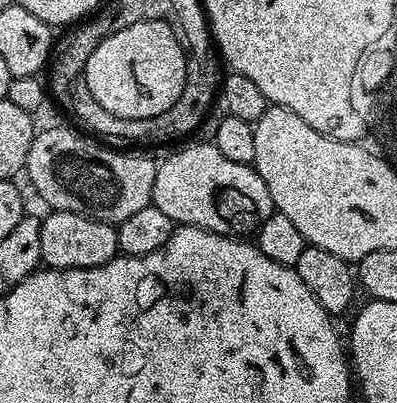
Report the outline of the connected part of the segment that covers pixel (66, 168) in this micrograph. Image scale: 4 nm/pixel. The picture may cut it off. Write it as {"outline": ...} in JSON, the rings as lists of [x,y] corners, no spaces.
{"outline":[[[68,127],[36,131],[35,140],[29,146],[25,176],[31,179],[36,194],[48,204],[46,207],[56,212],[91,216],[116,226],[137,214],[137,210],[145,210],[151,204],[156,161],[138,156],[135,150],[108,146]]]}

